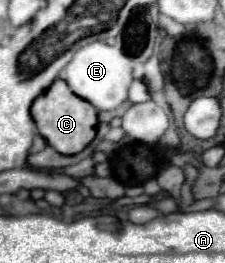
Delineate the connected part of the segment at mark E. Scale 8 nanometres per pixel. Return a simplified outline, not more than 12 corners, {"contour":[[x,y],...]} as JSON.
{"contour":[[95,41],[65,67],[65,83],[97,111],[127,101],[121,51]]}

